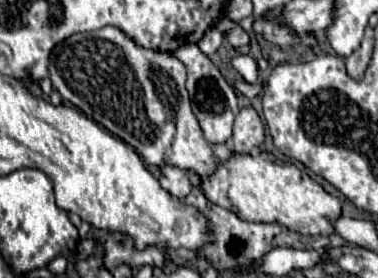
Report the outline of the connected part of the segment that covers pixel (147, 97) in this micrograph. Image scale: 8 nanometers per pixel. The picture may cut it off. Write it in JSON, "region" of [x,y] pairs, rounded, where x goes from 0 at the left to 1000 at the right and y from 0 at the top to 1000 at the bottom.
{"region":[[[270,97],[259,112],[190,126],[185,140],[143,169],[132,198],[132,284],[143,320],[159,327],[159,342],[169,349],[169,363],[190,371],[233,428],[280,457],[296,486],[354,529],[392,594],[466,594],[529,637],[556,637],[571,615],[577,572],[566,565],[561,529],[545,514],[524,428],[503,392],[497,327],[487,313],[492,248],[481,219],[460,212],[450,191],[365,169],[307,97]]]}

